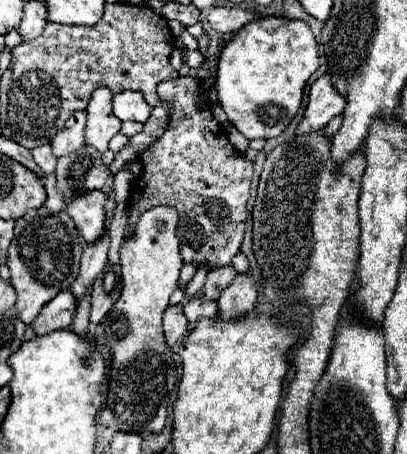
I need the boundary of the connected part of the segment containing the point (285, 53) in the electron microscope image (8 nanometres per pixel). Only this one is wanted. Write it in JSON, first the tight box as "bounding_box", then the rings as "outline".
{"bounding_box":[215,16,319,140],"outline":[[[265,16],[245,24],[221,50],[215,88],[229,122],[249,140],[279,136],[301,108],[303,88],[319,68],[317,44],[303,20]]]}

